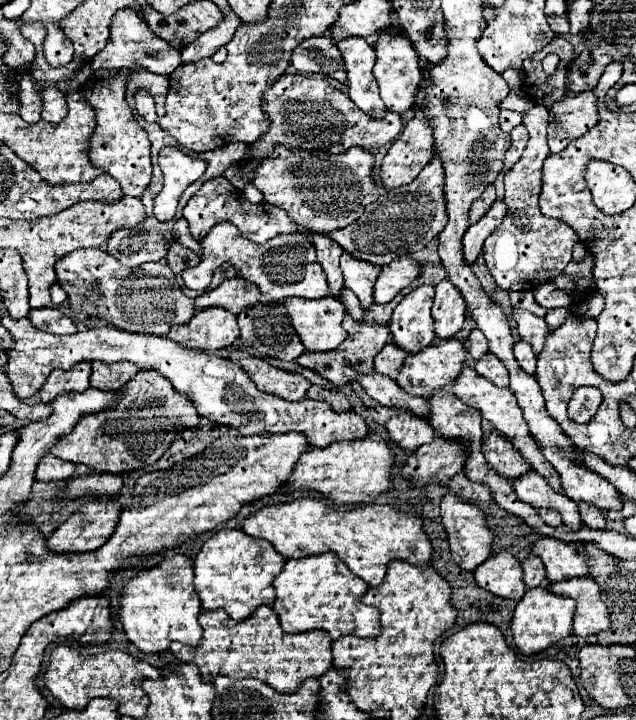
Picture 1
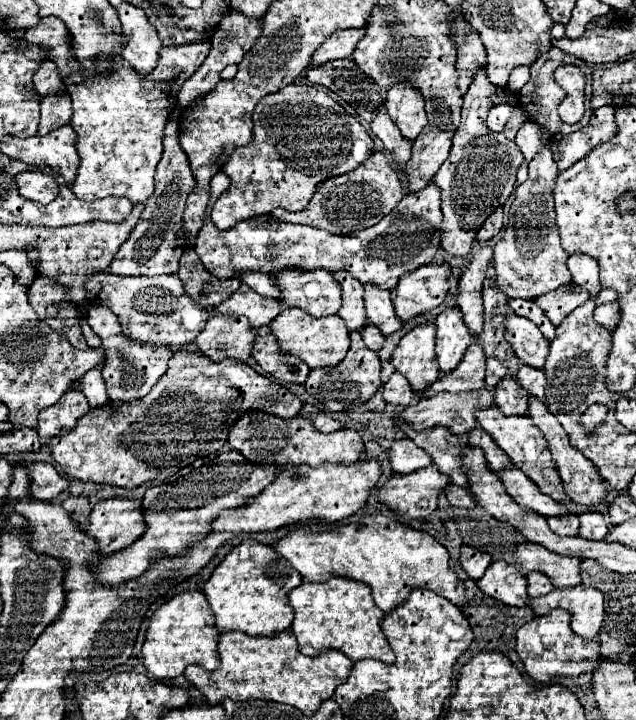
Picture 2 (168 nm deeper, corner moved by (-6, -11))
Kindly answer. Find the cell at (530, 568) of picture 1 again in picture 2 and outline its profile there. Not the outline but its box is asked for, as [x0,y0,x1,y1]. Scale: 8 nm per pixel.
[527,571,553,597]

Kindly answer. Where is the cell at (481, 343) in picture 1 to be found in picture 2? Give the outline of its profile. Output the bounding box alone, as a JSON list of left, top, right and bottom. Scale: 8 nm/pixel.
[487,359,507,389]

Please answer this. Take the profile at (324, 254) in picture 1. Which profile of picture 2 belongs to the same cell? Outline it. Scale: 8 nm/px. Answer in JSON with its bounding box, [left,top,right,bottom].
[335,271,369,333]

